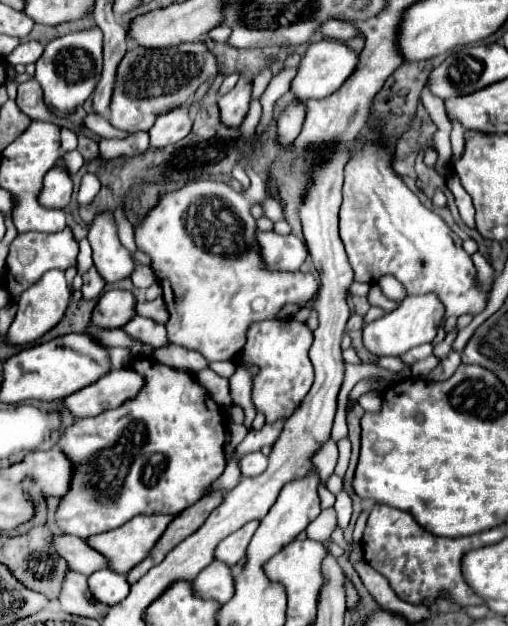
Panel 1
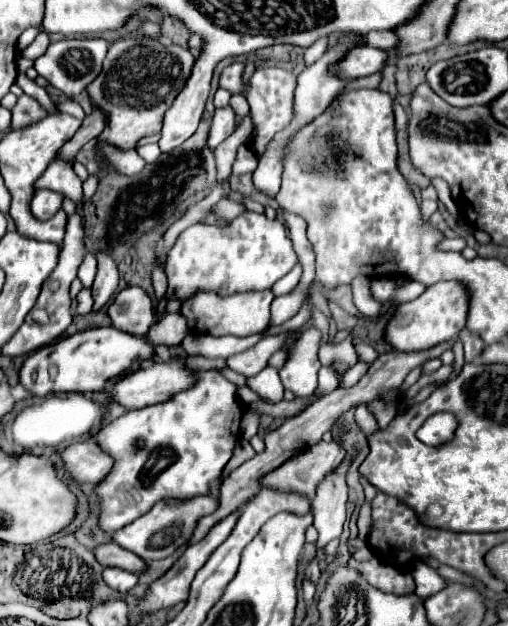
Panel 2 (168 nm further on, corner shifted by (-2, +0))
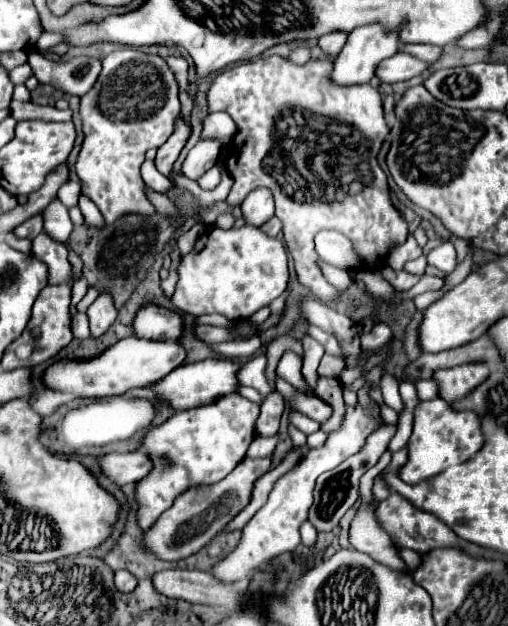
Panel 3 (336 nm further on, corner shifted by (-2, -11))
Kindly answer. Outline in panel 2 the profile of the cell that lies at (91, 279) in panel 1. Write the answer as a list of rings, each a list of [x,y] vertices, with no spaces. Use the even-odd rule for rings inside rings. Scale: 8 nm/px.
[[[83,288],[81,292],[79,292],[79,296],[77,296],[77,314],[89,314],[91,312],[91,304],[93,302],[93,298],[91,298],[91,290],[87,290],[87,288]]]

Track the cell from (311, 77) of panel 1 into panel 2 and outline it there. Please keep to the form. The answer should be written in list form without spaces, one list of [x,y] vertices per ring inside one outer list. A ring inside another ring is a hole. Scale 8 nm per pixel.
[[[371,46],[353,48],[339,64],[333,66],[333,74],[341,74],[345,80],[355,80],[359,76],[369,76],[381,72],[387,62],[387,52]]]

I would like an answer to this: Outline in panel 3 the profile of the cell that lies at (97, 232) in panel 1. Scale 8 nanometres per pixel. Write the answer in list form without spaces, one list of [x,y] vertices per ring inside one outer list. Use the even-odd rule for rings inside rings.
[[[99,293],[99,297],[87,309],[87,317],[89,317],[91,335],[93,337],[103,335],[111,327],[111,323],[115,321],[115,317],[117,317],[117,309],[115,309],[115,303],[113,303],[113,297],[105,295],[105,293]]]

